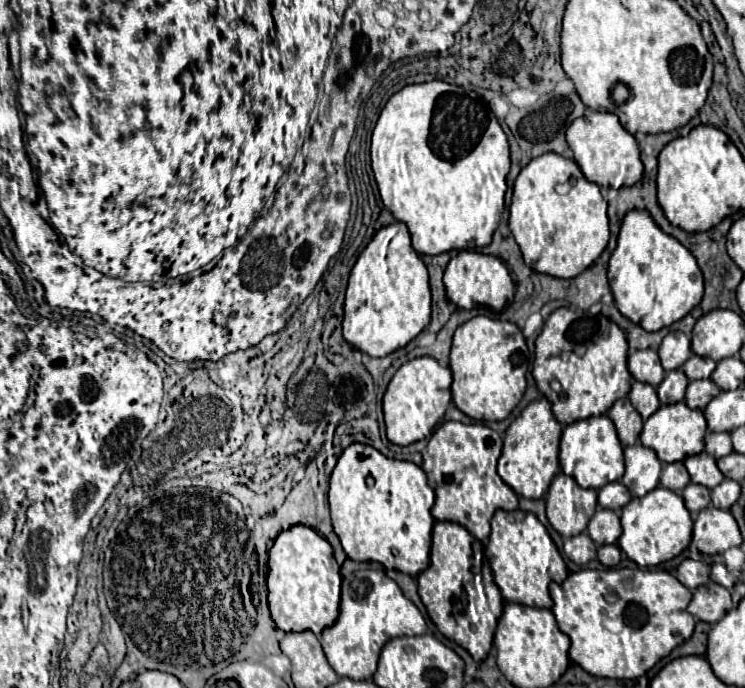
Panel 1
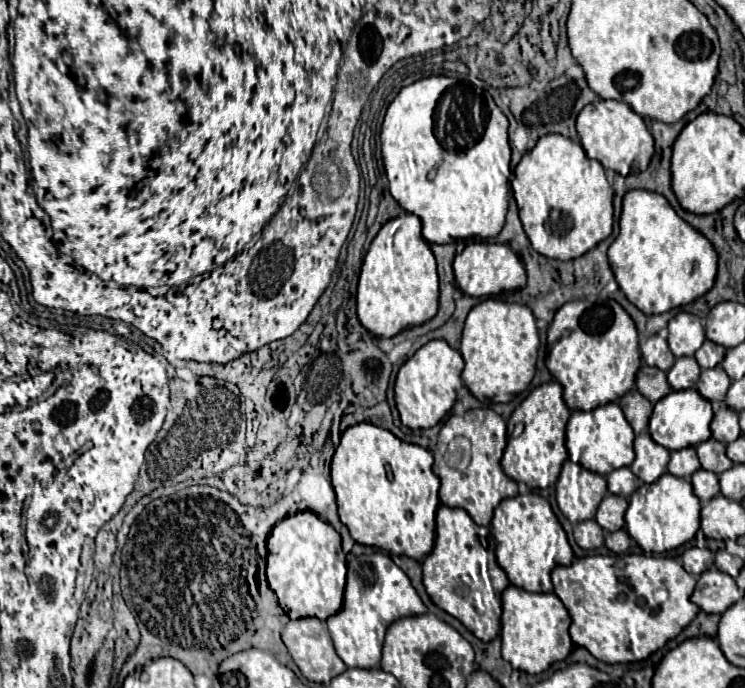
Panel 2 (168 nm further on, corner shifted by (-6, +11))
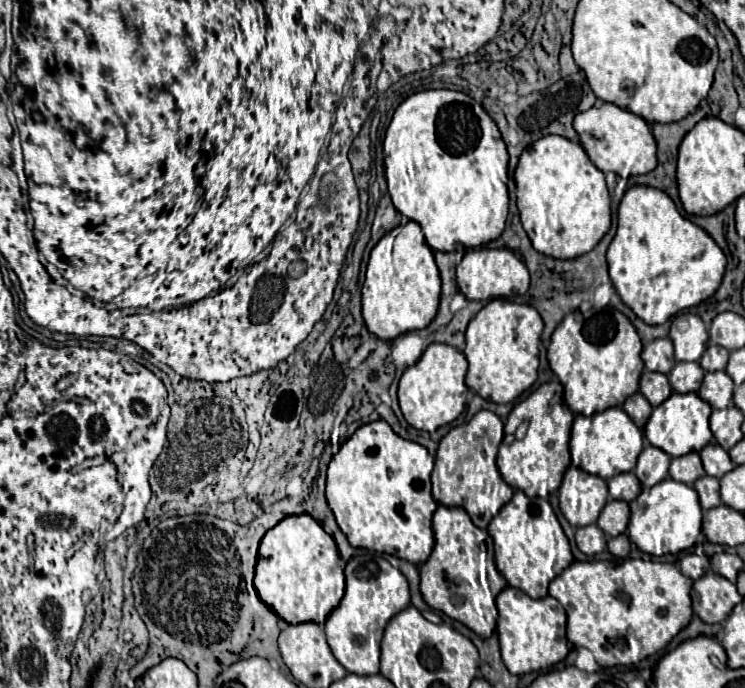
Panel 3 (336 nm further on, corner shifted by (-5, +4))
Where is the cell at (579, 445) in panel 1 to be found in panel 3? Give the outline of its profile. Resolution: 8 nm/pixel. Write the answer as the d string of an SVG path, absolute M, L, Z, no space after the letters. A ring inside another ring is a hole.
M611 407L601 413L595 413L593 417L577 415L569 447L571 447L571 461L575 467L581 467L583 471L597 475L601 479L611 479L613 475L635 469L637 457L643 449L643 433L623 409Z

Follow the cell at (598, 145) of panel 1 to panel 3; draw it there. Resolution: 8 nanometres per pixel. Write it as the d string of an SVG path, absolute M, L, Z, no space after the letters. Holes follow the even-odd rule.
M597 103L591 109L577 113L573 127L579 133L579 141L589 159L603 173L613 171L621 177L631 177L649 173L657 167L657 145L649 123L627 109L621 109L613 103Z

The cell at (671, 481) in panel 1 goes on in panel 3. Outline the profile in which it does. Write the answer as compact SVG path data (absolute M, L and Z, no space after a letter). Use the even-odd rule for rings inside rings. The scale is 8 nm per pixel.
M687 453L687 455L671 459L671 467L669 467L671 479L681 481L685 485L693 485L703 475L705 475L705 471L703 471L699 453Z

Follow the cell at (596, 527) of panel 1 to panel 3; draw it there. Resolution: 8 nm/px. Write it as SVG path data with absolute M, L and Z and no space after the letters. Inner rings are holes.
M609 501L601 515L597 525L609 535L609 537L617 537L621 533L625 533L629 523L629 505L625 501Z

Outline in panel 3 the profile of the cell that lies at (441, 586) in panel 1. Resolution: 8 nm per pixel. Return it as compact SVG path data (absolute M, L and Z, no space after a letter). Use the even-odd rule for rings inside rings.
M439 505L433 515L435 547L421 565L421 593L429 607L443 611L451 619L461 621L479 637L491 637L496 630L498 611L495 599L507 587L505 577L497 571L493 540L487 530L479 529L463 507Z

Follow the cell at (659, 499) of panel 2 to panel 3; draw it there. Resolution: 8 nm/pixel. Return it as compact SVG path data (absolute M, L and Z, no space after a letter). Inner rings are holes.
M671 477L657 483L657 487L645 489L637 499L629 503L631 521L627 527L629 539L649 555L679 553L695 545L701 533L701 505L697 491L685 483L673 481Z

